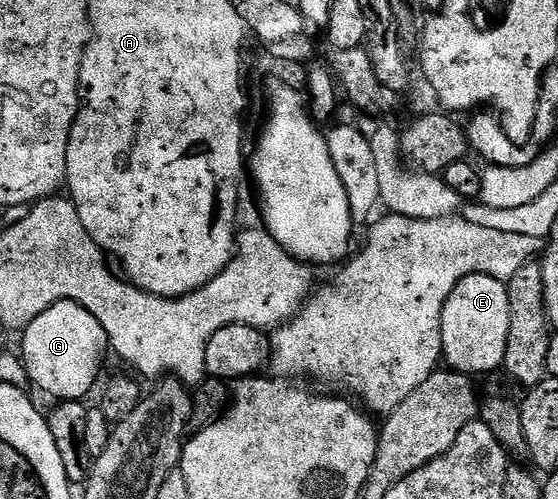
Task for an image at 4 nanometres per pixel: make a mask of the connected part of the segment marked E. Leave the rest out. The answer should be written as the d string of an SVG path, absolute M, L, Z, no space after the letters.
M472 274L452 290L442 315L442 355L447 369L463 374L494 372L506 362L512 330L510 289L491 276Z

